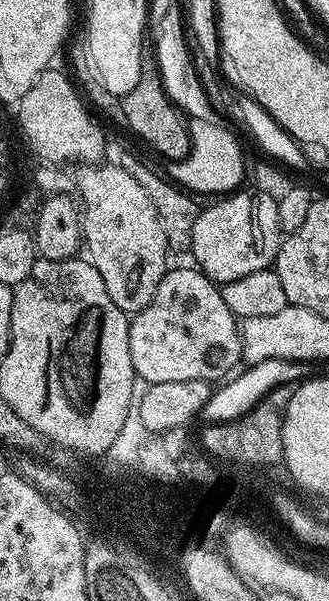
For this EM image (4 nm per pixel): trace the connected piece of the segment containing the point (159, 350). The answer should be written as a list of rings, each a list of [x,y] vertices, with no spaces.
[[[189,266],[190,267],[178,267],[175,271],[174,268],[167,270],[159,283],[159,287],[155,291],[155,295],[151,299],[151,303],[130,319],[128,347],[132,349],[134,374],[141,382],[143,379],[143,384],[163,383],[164,381],[204,381],[205,383],[210,383],[211,381],[215,381],[214,379],[218,379],[216,381],[222,381],[234,371],[232,370],[234,366],[239,366],[239,364],[242,363],[242,333],[239,320],[228,309],[228,305],[224,305],[224,297],[222,296],[219,284],[215,283],[213,279],[209,279],[203,271],[199,271],[197,266]]]

